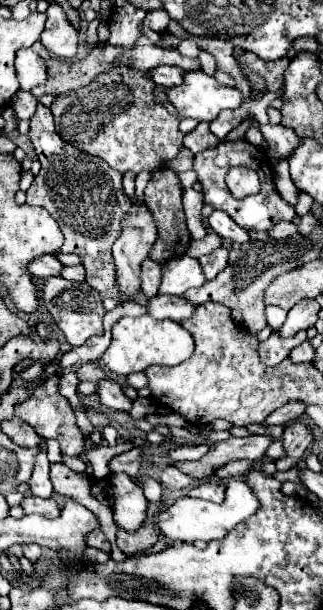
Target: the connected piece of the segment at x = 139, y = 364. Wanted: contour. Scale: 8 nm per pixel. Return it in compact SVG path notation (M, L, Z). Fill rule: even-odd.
M148 314L138 318L124 316L114 324L112 344L104 352L102 360L110 372L118 376L128 376L132 372L142 372L148 366L176 366L188 360L192 350L194 350L194 338L178 322L172 322L172 320L156 322Z

